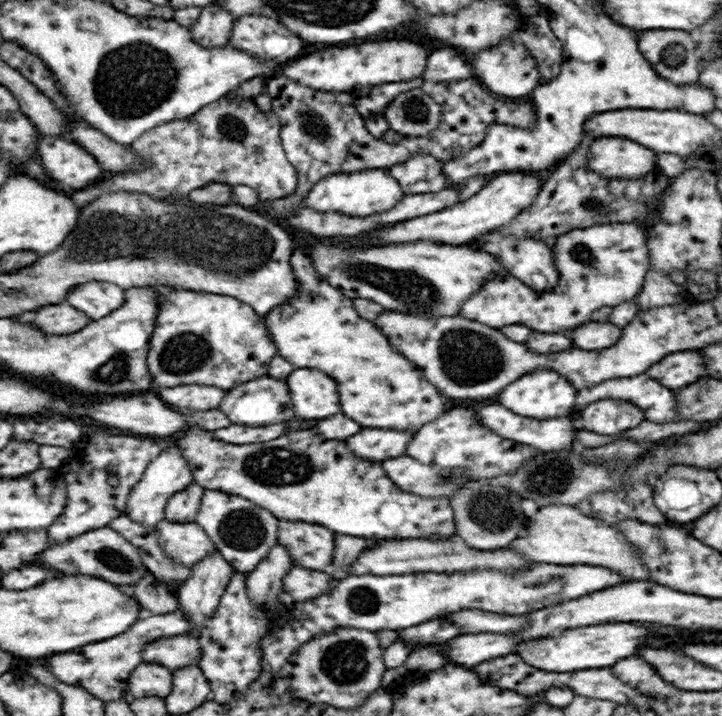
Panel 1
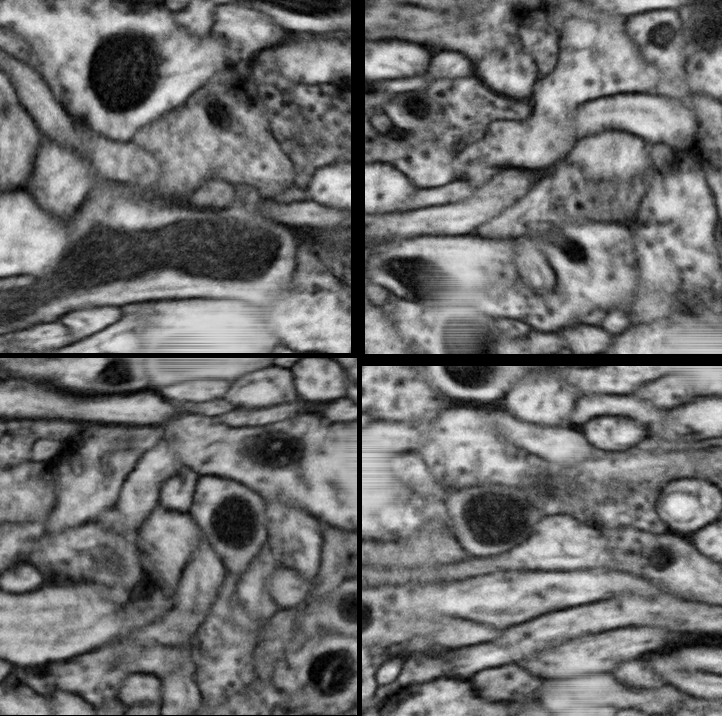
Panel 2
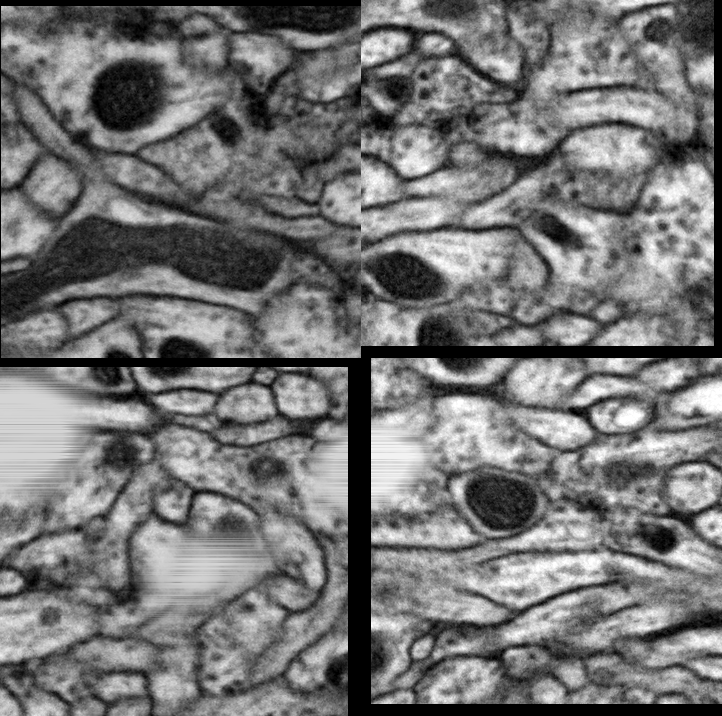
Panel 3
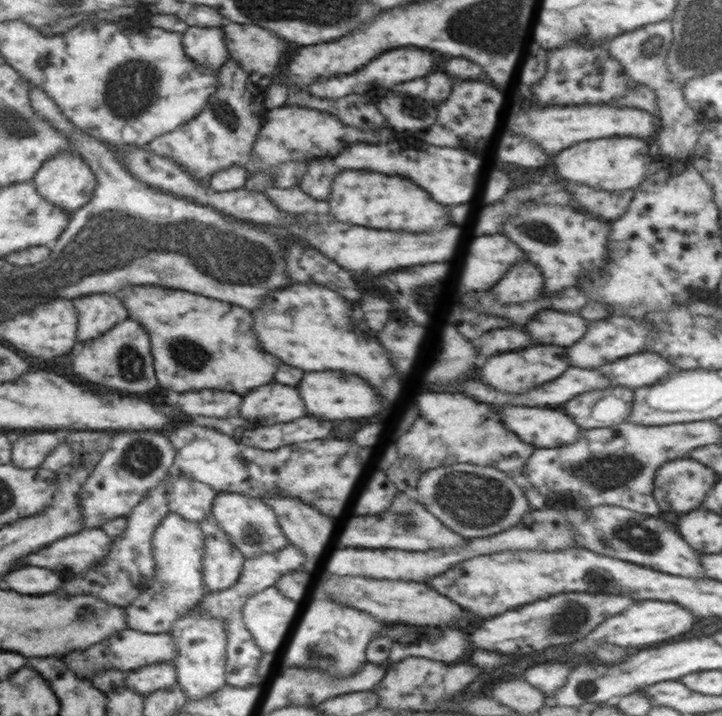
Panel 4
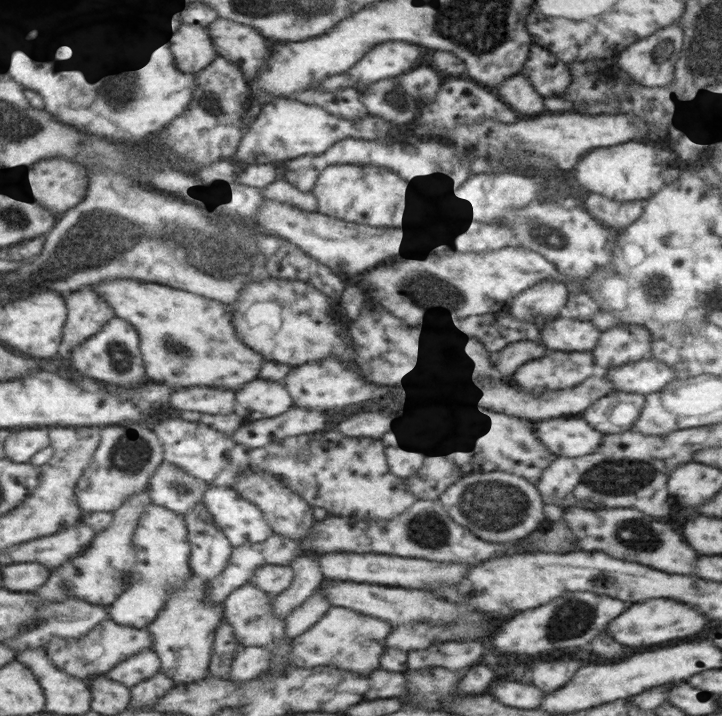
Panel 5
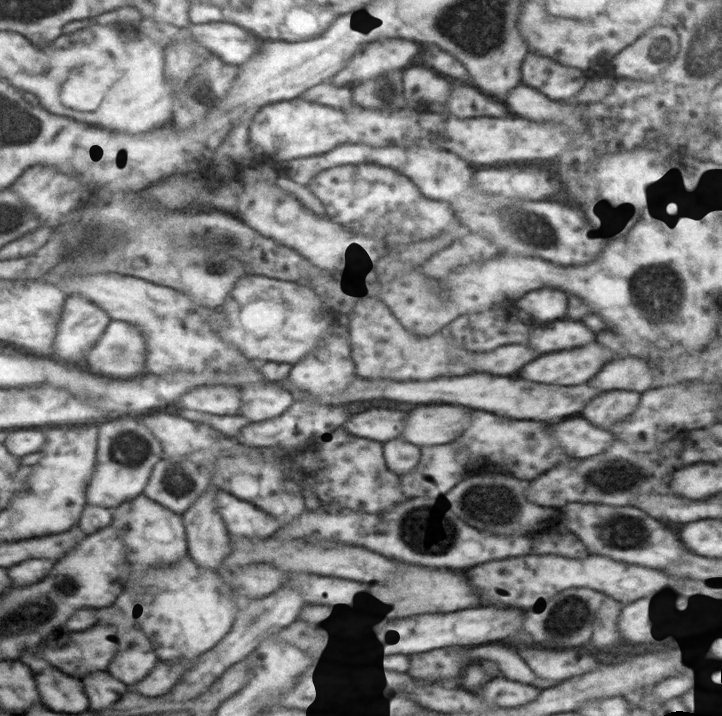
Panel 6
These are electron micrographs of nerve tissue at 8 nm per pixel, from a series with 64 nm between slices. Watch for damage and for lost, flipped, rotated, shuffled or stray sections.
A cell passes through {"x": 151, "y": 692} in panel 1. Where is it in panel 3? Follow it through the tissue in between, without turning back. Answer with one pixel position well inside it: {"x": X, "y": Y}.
{"x": 115, "y": 686}

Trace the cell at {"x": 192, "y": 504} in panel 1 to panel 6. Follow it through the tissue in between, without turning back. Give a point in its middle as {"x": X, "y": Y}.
{"x": 177, "y": 483}

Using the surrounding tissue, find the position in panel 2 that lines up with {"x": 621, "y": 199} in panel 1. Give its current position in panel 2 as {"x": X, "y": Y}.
{"x": 613, "y": 197}

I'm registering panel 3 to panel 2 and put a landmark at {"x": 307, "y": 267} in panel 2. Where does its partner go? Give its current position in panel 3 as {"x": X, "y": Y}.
{"x": 306, "y": 281}

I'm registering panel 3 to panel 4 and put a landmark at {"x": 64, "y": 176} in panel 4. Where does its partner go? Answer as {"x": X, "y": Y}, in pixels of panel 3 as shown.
{"x": 49, "y": 185}

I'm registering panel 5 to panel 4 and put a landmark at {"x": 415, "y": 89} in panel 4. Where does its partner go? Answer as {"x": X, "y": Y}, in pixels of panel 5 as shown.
{"x": 402, "y": 84}

